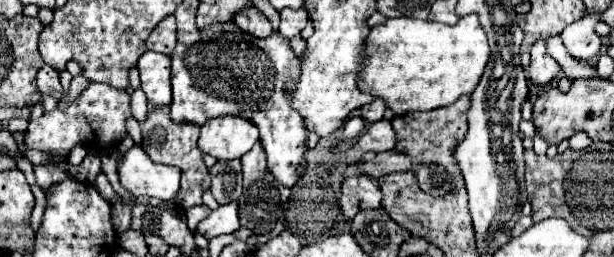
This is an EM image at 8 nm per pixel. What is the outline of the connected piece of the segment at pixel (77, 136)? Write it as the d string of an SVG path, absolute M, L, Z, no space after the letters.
M89 84L89 88L65 110L45 112L41 118L31 120L25 130L25 146L41 152L69 152L73 146L83 144L87 148L111 150L125 134L125 120L131 116L131 98L125 90L117 90L107 84Z

